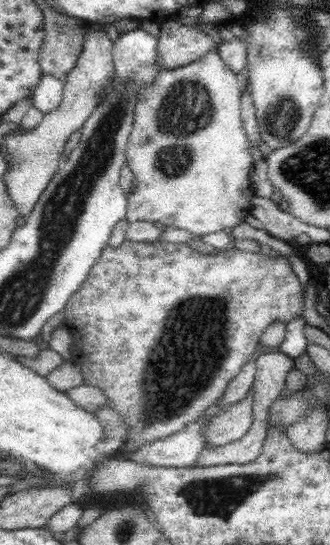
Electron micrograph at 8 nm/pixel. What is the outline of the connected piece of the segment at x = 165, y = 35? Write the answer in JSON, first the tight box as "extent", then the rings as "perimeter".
{"extent":[157,19,219,70],"perimeter":[[[179,19],[164,20],[160,23],[159,32],[157,62],[163,70],[194,63],[219,47],[205,31]]]}

